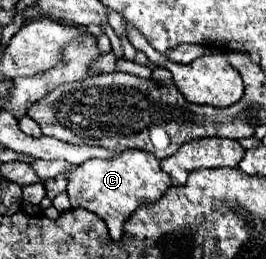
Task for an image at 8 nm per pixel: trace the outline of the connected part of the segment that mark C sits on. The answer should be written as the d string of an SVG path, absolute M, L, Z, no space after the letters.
M126 150L110 160L88 160L76 166L68 174L68 196L72 208L86 208L96 212L106 224L112 240L120 240L124 234L124 222L132 212L142 206L158 200L170 186L168 174L162 172L160 162L154 154L142 150Z

